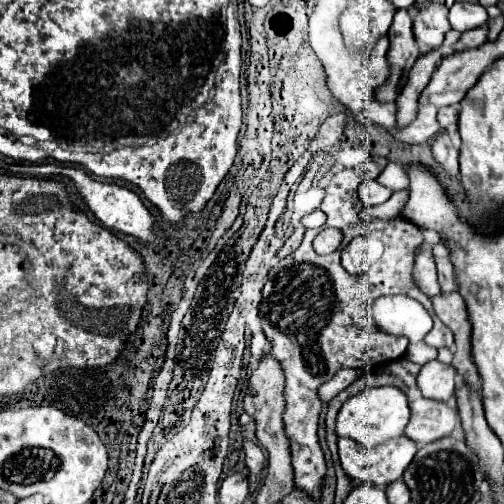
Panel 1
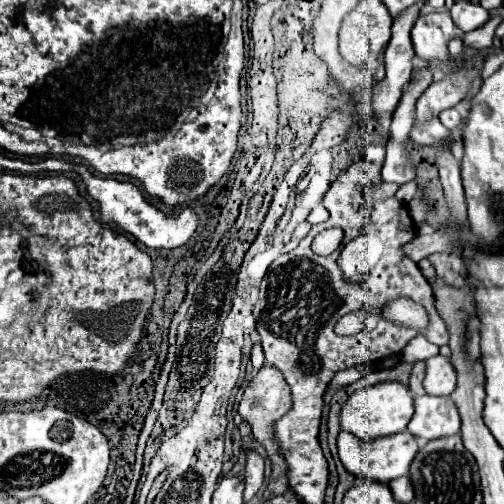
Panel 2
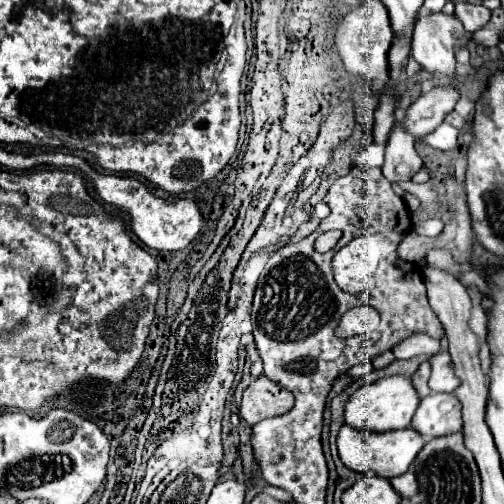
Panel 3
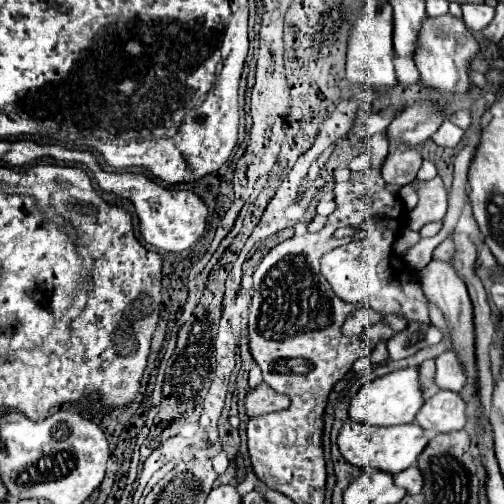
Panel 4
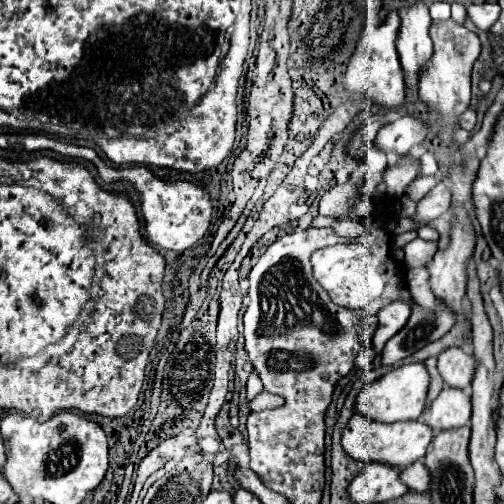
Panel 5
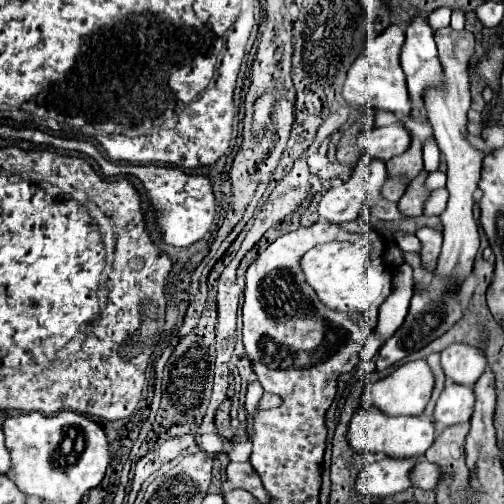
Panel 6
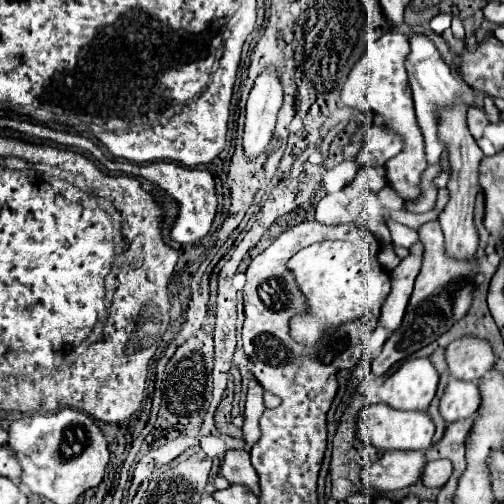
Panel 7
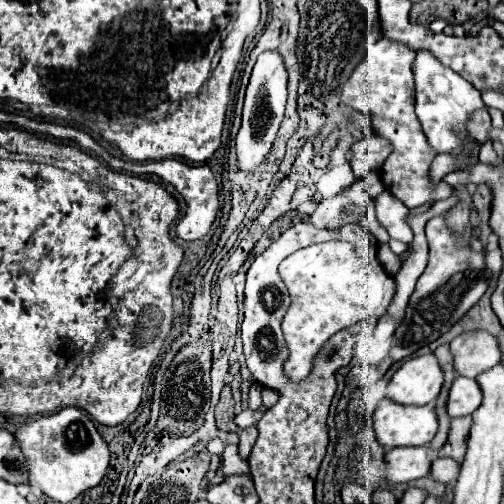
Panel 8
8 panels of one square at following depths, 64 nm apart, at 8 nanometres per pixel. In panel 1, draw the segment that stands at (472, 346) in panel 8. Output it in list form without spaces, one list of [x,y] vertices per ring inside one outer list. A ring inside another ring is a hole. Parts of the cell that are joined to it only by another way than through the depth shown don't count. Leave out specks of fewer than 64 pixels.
[[[430,360],[422,366],[418,374],[418,388],[426,398],[432,400],[450,400],[454,394],[456,370],[440,360]]]

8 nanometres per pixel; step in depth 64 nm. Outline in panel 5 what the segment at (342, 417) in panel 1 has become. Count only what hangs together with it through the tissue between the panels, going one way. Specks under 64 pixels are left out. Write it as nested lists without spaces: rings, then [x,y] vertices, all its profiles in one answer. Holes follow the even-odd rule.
[[[422,362],[404,364],[404,366],[384,374],[380,380],[374,380],[368,386],[364,386],[364,390],[359,392],[358,398],[356,398],[356,412],[364,414],[370,420],[378,420],[378,422],[416,420],[424,412],[428,384],[430,384],[430,376]]]

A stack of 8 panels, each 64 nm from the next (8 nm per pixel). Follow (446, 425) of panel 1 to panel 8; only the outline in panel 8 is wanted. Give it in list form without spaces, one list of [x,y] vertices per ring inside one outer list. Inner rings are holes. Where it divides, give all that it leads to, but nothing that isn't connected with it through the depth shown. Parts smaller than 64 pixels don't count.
[[[458,376],[452,384],[450,398],[448,398],[448,414],[452,418],[472,414],[480,406],[480,386],[476,380],[468,380]]]

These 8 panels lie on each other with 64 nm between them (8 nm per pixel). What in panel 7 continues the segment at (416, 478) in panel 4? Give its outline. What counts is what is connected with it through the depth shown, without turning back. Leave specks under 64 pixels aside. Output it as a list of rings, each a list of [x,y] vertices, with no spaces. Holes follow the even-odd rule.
[[[432,460],[426,464],[422,482],[430,488],[442,488],[448,482],[448,476],[452,474],[452,462],[450,460]]]

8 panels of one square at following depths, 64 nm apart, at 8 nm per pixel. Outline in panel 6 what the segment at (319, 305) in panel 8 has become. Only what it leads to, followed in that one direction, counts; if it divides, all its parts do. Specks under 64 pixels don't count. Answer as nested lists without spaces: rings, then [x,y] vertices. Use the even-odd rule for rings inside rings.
[[[360,234],[353,235],[352,243],[333,241],[310,248],[300,258],[300,270],[304,272],[308,284],[314,288],[318,300],[326,308],[332,308],[334,312],[369,315],[369,310],[378,309],[379,311],[379,307],[383,303],[383,298],[380,296],[384,290],[386,276],[374,264],[370,248],[360,246]]]

